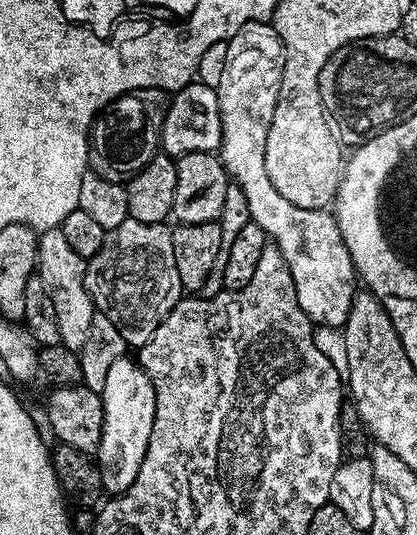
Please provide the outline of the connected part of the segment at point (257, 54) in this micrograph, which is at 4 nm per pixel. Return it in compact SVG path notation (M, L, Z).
M249 21L227 41L225 71L221 78L221 86L217 91L220 105L231 104L229 119L225 118L221 122L223 133L229 133L229 144L231 140L229 176L234 183L239 185L239 188L245 190L245 198L249 198L251 223L261 226L261 230L265 230L268 241L273 242L274 247L281 250L281 254L289 266L289 274L293 274L297 302L301 306L301 310L305 310L307 317L316 325L342 329L343 325L347 323L353 306L353 298L357 291L357 273L349 250L343 244L341 230L337 226L334 215L327 210L301 210L301 206L293 206L293 202L288 202L286 198L281 198L281 194L277 194L273 182L269 182L269 174L265 174L265 140L269 138L273 110L277 106L277 98L281 90L284 66L283 43L270 23Z

